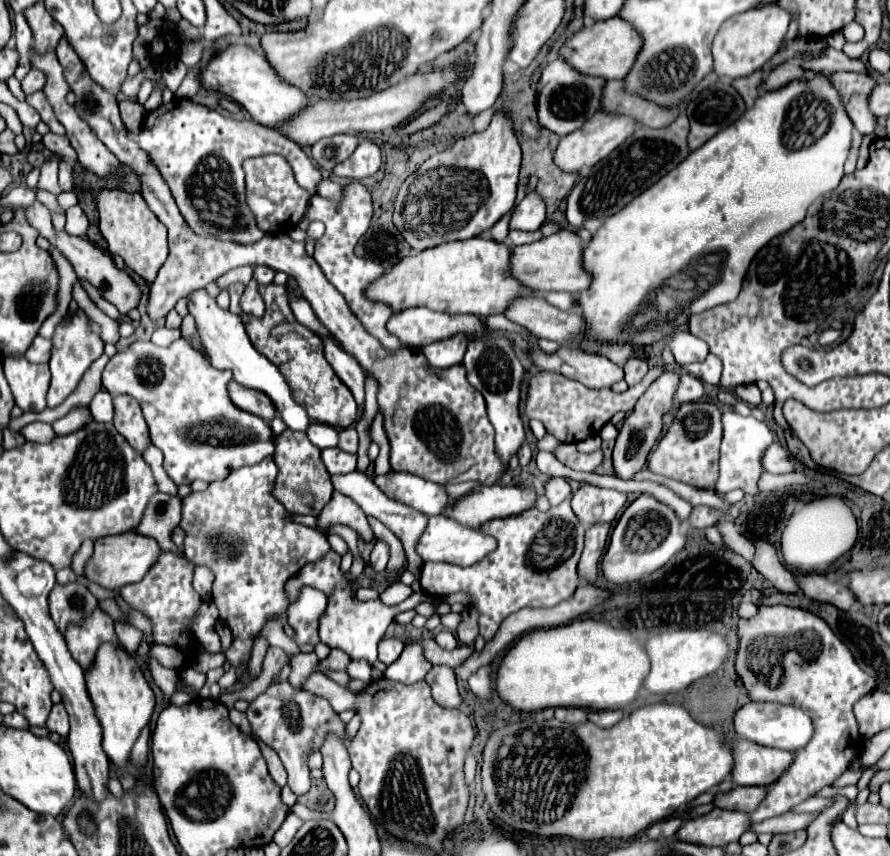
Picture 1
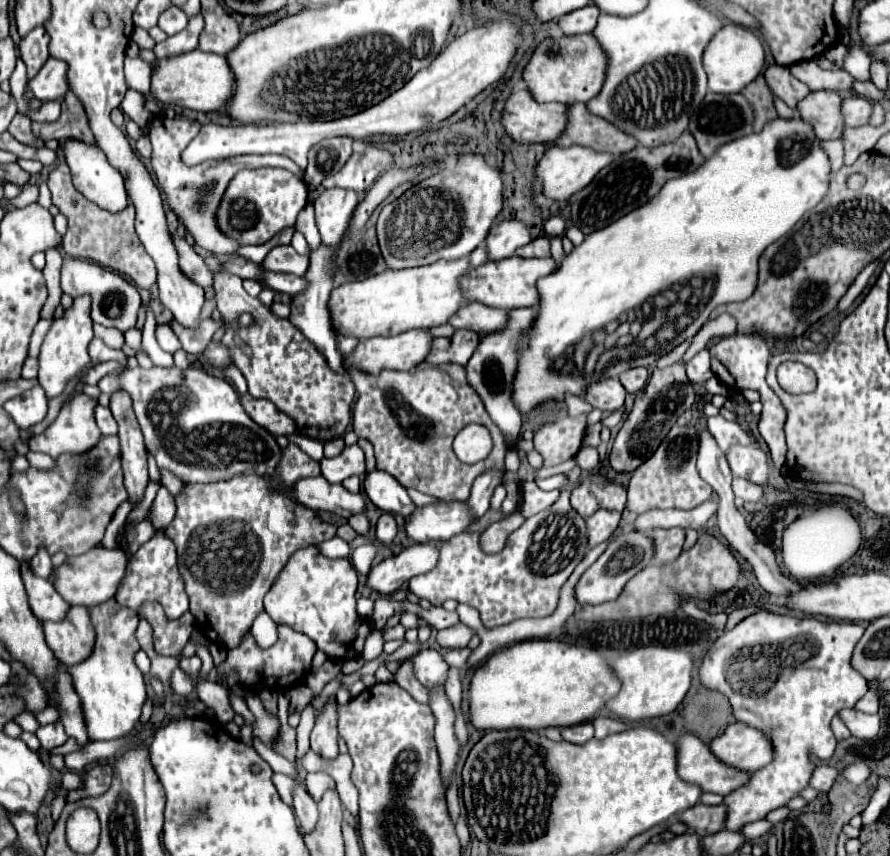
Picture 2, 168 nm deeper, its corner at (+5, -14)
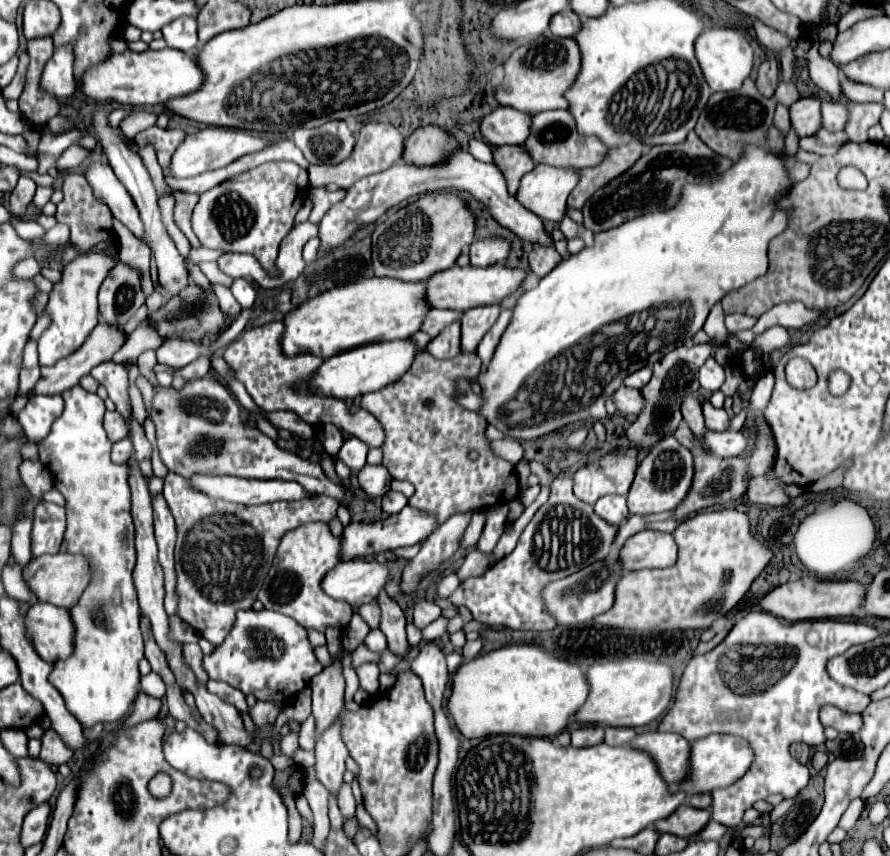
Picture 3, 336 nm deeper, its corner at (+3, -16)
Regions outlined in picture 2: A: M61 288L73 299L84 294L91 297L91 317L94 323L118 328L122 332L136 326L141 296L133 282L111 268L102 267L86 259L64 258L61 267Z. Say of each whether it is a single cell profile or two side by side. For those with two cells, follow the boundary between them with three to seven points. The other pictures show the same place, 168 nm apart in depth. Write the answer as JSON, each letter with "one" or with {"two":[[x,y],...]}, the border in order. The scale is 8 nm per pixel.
{"A":"one"}

